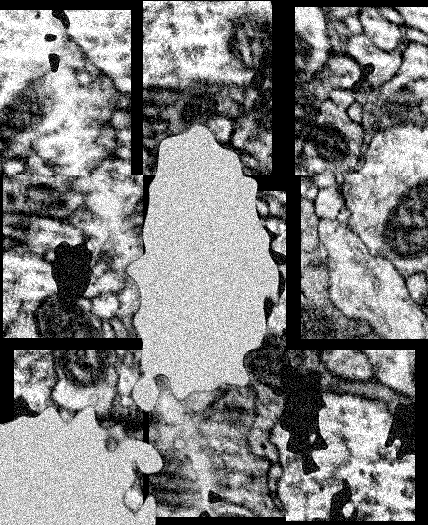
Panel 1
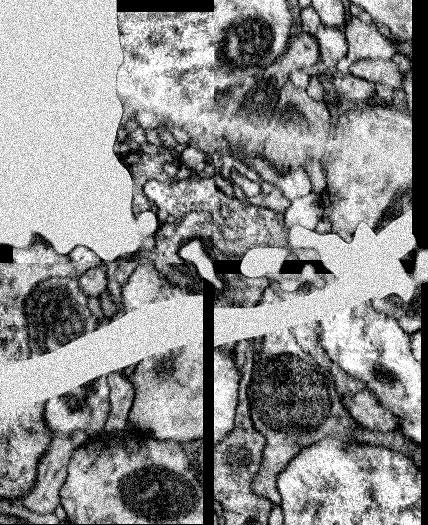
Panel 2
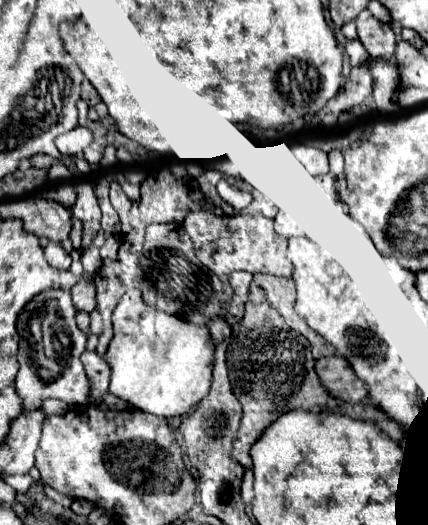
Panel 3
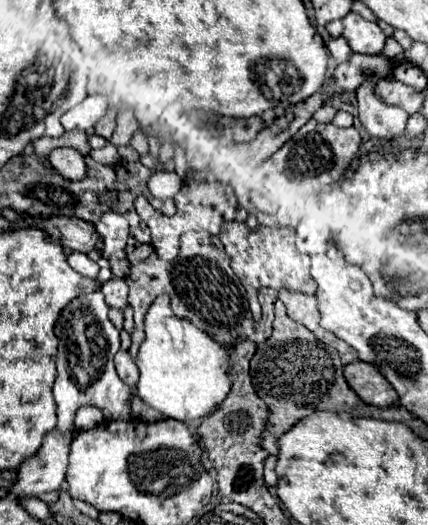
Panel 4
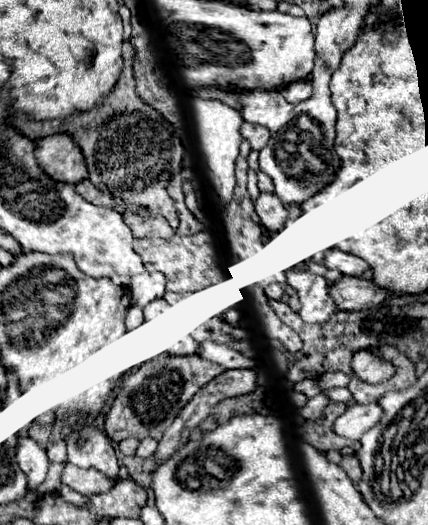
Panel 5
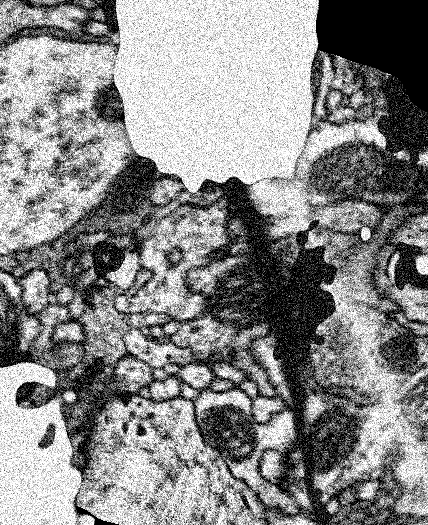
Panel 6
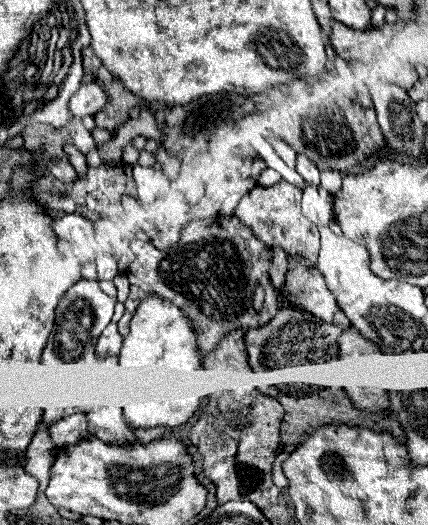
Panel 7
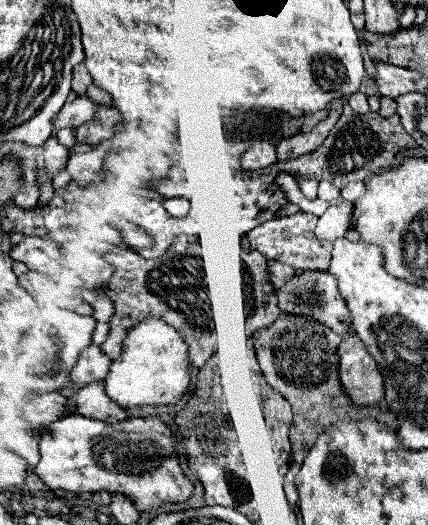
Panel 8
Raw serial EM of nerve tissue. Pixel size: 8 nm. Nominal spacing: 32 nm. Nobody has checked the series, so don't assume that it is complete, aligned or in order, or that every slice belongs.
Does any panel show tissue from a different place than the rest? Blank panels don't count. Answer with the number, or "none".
none

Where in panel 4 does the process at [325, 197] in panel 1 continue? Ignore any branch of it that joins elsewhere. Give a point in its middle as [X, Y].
[313, 236]

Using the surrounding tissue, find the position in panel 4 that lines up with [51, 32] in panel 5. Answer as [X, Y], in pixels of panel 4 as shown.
[387, 504]

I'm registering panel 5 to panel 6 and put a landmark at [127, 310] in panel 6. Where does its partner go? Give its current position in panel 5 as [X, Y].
[295, 335]

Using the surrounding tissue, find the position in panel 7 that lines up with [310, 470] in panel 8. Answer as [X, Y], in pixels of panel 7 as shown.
[305, 460]

